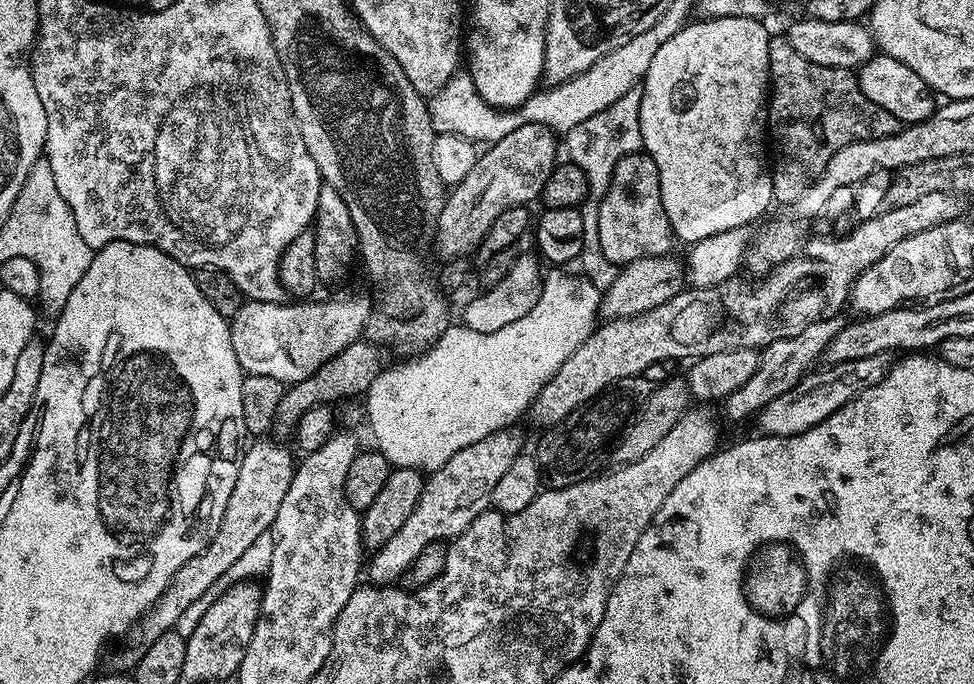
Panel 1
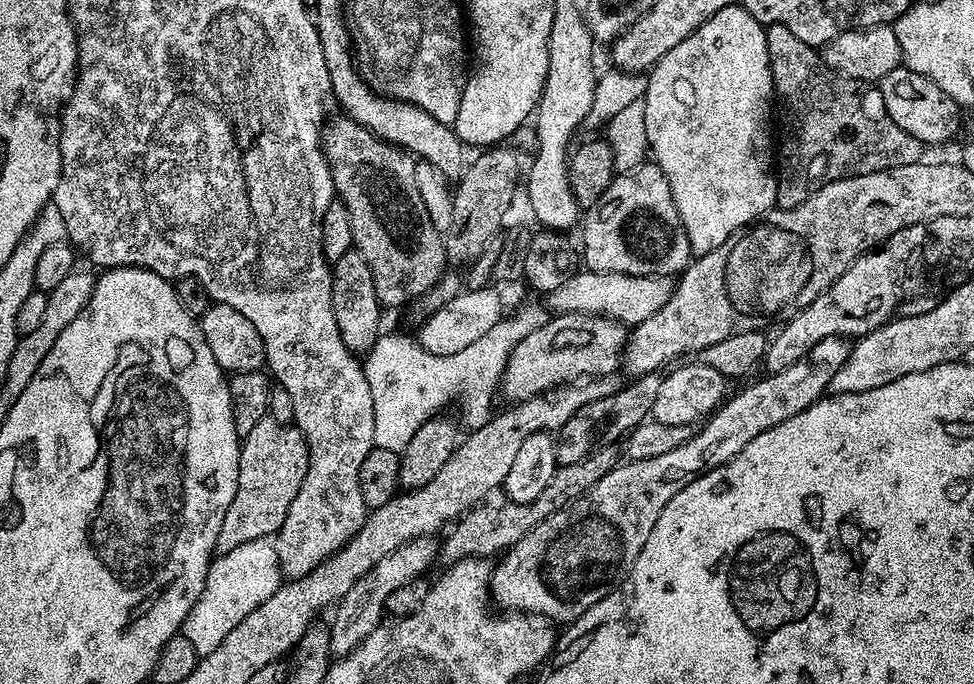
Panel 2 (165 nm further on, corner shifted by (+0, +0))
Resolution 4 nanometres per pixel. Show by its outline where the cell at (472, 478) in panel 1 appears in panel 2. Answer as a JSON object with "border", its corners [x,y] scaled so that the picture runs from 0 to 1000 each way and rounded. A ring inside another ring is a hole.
{"border":[[[430,784],[417,792],[409,804],[396,810],[396,816],[392,816],[392,822],[384,827],[384,833],[372,839],[372,845],[368,845],[368,851],[363,851],[363,857],[359,857],[356,868],[344,885],[345,902],[337,918],[340,958],[348,962],[357,953],[362,953],[385,918],[390,917],[395,905],[396,874],[400,874],[400,868],[405,868],[409,857],[417,857],[417,851],[432,846],[436,841],[435,835],[444,823],[449,823],[449,819],[449,791],[443,784]]]}

